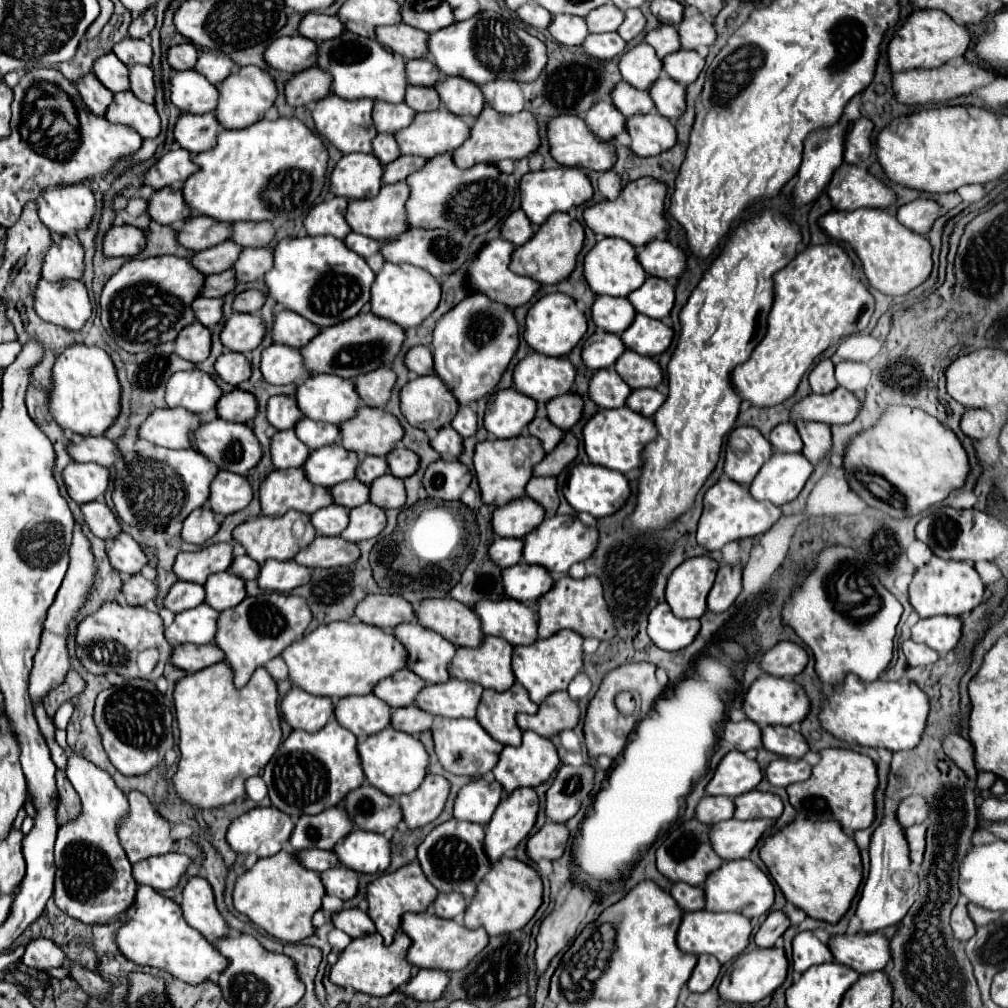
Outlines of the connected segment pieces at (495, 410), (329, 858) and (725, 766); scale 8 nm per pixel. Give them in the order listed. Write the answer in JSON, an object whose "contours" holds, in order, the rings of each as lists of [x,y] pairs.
{"contours":[[[[502,389],[494,395],[486,411],[484,427],[498,439],[510,439],[518,437],[522,429],[534,419],[534,415],[534,399],[518,393],[516,389]]],[[[306,849],[306,851],[300,851],[298,853],[300,861],[304,867],[308,869],[314,869],[318,873],[326,871],[326,869],[332,869],[332,867],[338,867],[338,857],[334,855],[334,851],[322,851],[322,849]]],[[[730,751],[718,765],[712,781],[706,787],[708,795],[738,797],[756,789],[762,781],[762,769],[756,759],[746,757],[742,751]]]]}

